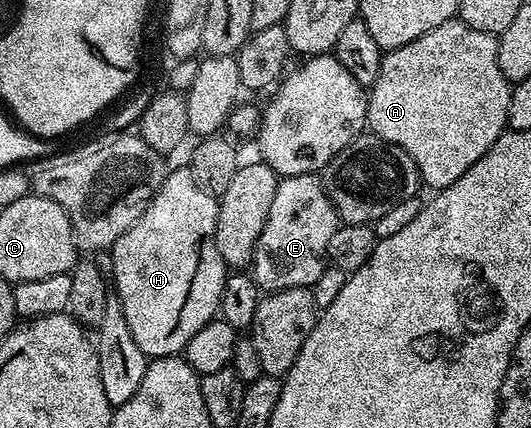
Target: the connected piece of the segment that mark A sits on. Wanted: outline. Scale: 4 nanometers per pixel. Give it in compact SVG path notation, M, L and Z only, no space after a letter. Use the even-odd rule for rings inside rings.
M455 17L444 21L444 25L436 25L436 29L428 29L424 37L416 37L416 41L408 41L408 45L400 45L396 50L383 54L380 73L374 84L368 88L366 122L373 134L380 136L384 141L395 143L418 162L418 178L425 186L427 183L428 186L434 187L433 189L441 189L464 177L464 173L468 173L468 169L472 169L472 165L476 165L476 161L480 161L480 157L484 157L484 153L488 153L488 149L492 149L492 145L500 138L502 132L507 130L506 118L511 86L510 80L504 77L498 64L498 39L488 33L480 33L480 29L464 25L461 19Z

